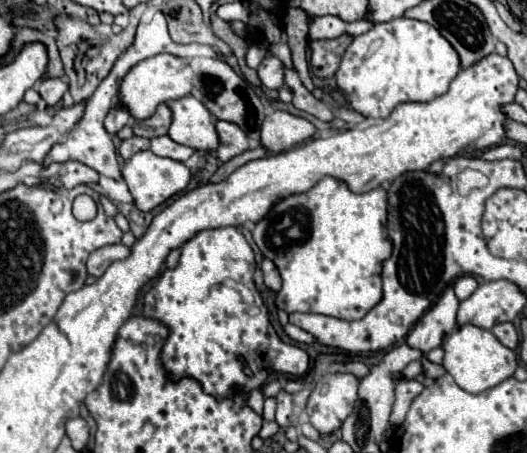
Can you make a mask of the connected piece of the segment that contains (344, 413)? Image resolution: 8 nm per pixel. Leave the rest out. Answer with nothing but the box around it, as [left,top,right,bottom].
[306,373,358,433]

